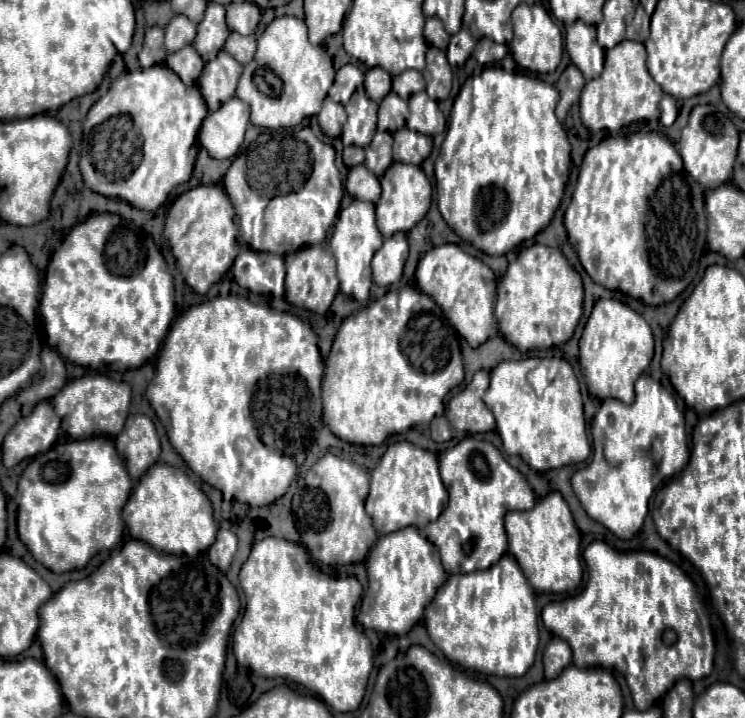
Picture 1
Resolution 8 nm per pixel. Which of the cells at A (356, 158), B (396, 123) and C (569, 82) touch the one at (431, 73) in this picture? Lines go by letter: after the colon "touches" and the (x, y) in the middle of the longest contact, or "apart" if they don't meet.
A: apart
B: apart
C: apart

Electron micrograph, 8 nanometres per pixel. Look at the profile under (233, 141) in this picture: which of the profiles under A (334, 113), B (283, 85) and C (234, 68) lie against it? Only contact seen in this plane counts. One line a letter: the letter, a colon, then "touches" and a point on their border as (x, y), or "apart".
A: apart
B: touches (247, 104)
C: touches (222, 104)

